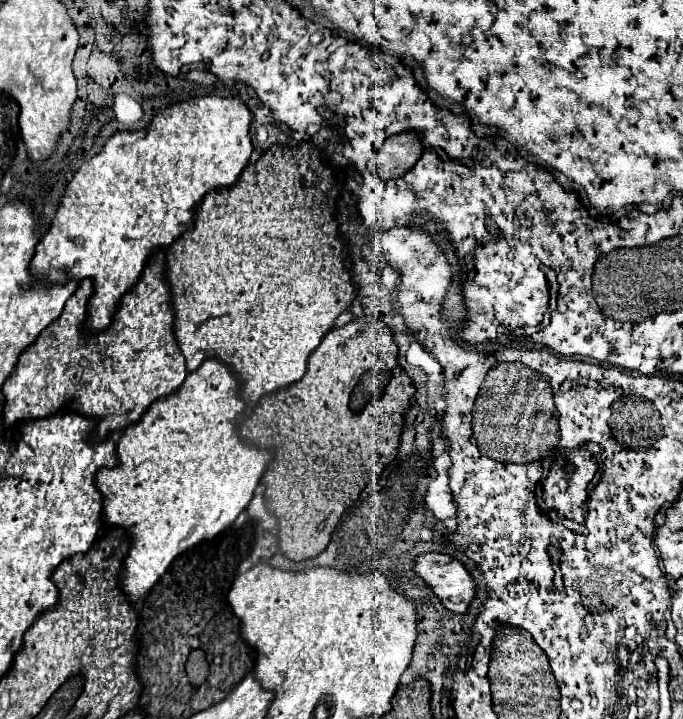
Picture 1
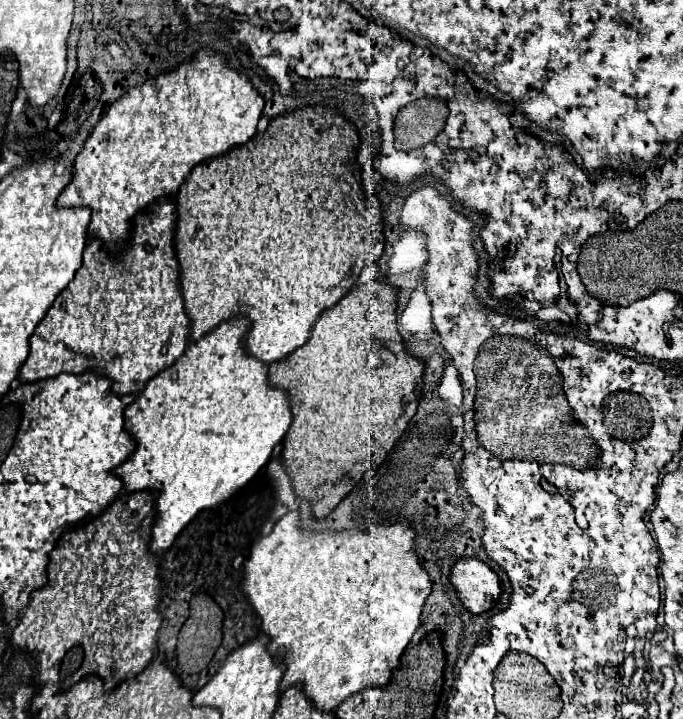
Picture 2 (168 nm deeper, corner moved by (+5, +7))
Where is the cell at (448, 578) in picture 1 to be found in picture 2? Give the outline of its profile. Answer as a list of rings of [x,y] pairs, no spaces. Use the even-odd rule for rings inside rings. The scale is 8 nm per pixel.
[[[475,558],[459,560],[453,566],[451,584],[459,592],[461,604],[473,614],[491,610],[503,592],[499,576],[485,562]]]

